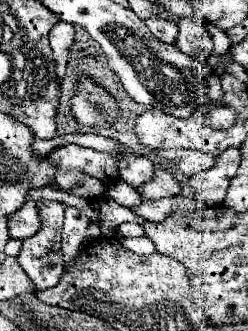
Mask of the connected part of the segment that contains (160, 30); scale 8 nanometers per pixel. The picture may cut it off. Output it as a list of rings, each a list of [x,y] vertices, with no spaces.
[[[158,19],[158,21],[146,21],[146,25],[164,43],[174,43],[174,39],[178,35],[178,27],[176,27],[174,21],[162,21],[162,19]]]

